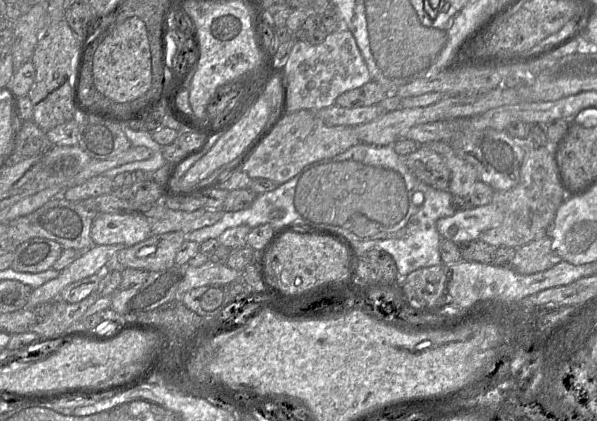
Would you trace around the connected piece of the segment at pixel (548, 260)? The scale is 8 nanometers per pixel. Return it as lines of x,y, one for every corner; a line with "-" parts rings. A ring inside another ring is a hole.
543,236
516,248
513,269
520,274
534,274
552,268
562,259
552,250
551,238

